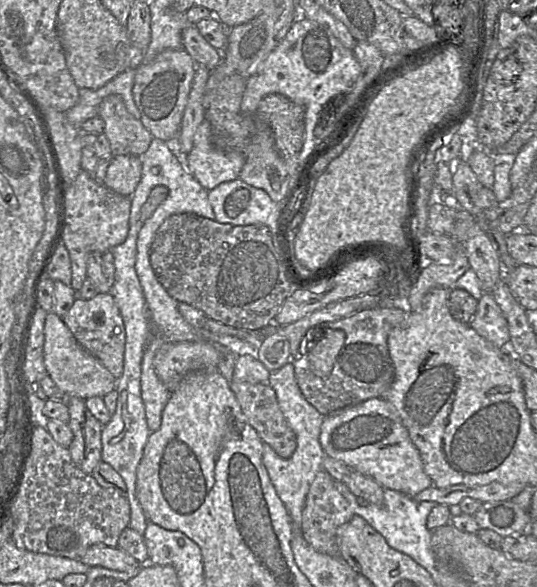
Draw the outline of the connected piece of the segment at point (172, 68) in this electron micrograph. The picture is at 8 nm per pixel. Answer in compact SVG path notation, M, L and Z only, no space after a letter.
M184 48L166 49L151 61L144 61L135 70L133 101L139 113L139 120L153 138L167 142L177 134L191 89L195 63Z

